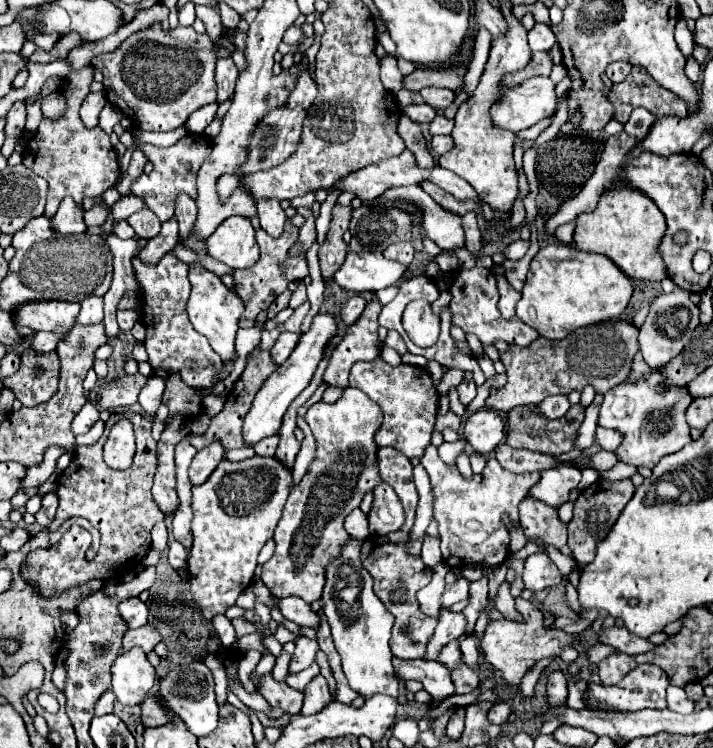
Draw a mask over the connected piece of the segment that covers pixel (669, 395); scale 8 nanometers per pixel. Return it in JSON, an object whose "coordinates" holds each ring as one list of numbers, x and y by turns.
{"coordinates":[[662,370,648,372,636,382,624,380,606,392,604,404,600,406,598,426,612,428,622,434,622,442,614,450,620,462,654,468,662,456,672,454,692,442,690,426,684,418,686,408,692,404,692,400,694,398,690,396,688,388,668,384]]}

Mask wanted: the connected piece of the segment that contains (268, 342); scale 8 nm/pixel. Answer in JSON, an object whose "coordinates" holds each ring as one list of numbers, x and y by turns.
{"coordinates":[[278,324,274,330,266,330,266,332,262,332,262,342,260,342,260,346,258,346,258,348,270,350,270,348,272,348,272,344,276,342,276,336,280,334,280,332,276,332,276,330,280,330,280,332,282,332,282,324]]}

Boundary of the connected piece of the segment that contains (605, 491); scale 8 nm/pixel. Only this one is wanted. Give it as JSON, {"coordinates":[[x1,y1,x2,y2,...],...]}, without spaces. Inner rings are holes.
{"coordinates":[[598,480,590,488,580,492,578,500,574,502,574,518,568,524,568,546,572,548,572,556,580,566,586,566,594,560,598,542,602,542,608,536,608,532,616,524,620,512,630,502,632,494,634,494,632,480,620,480,620,482]]}

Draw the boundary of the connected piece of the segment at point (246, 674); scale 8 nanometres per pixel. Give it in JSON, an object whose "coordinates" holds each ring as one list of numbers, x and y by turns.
{"coordinates":[[249,650,239,660,238,677,242,682,243,688,248,692,254,692,254,684,250,679,252,670,256,667,260,661,262,654,257,650]]}

